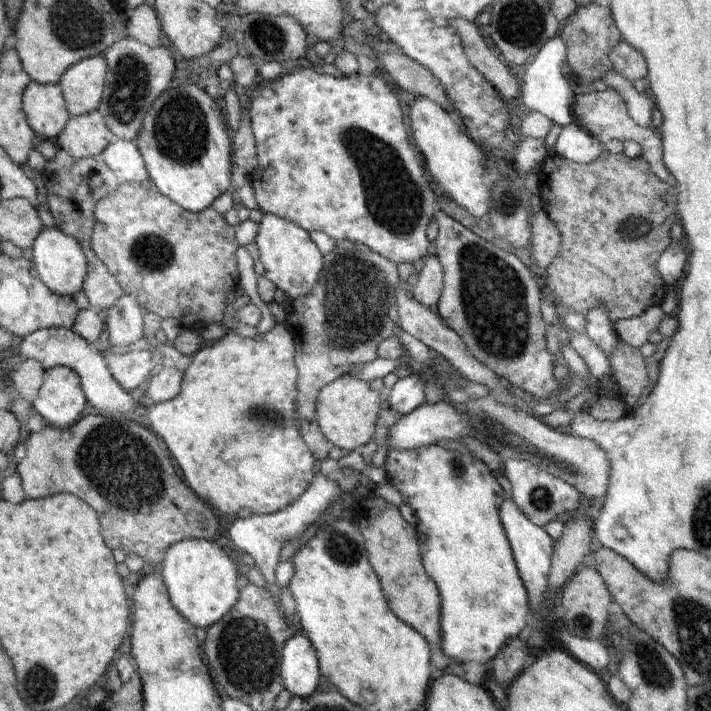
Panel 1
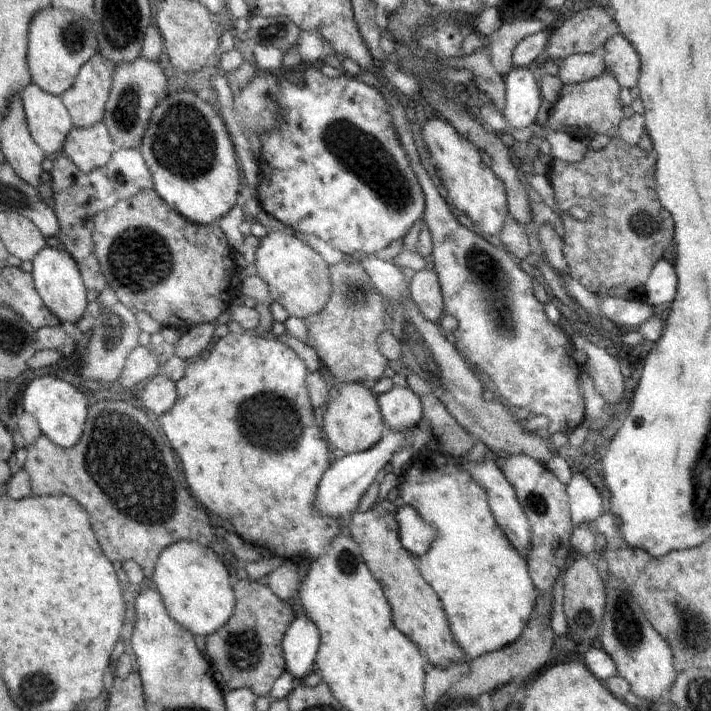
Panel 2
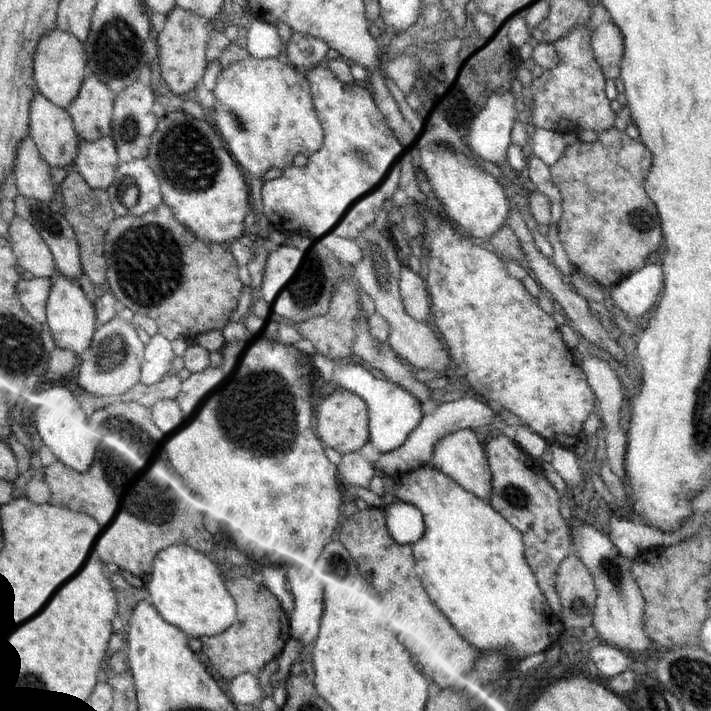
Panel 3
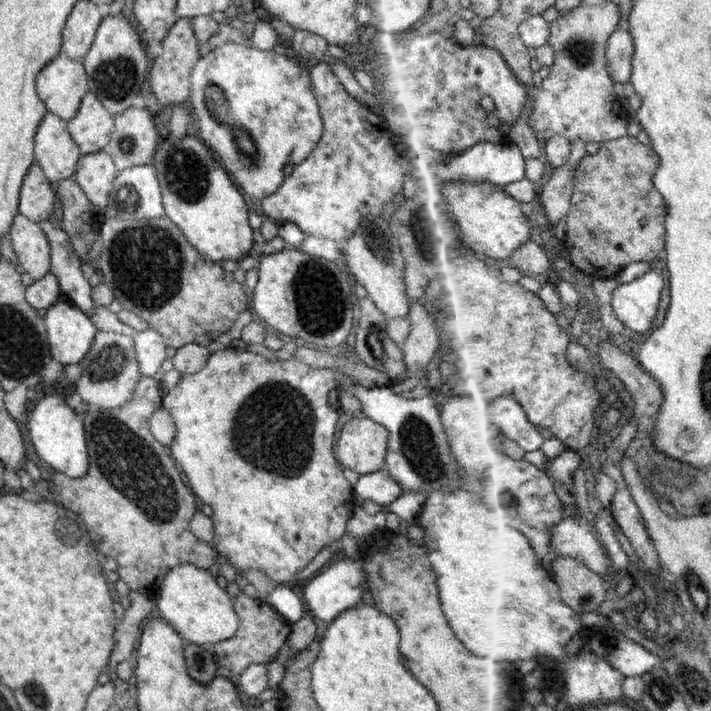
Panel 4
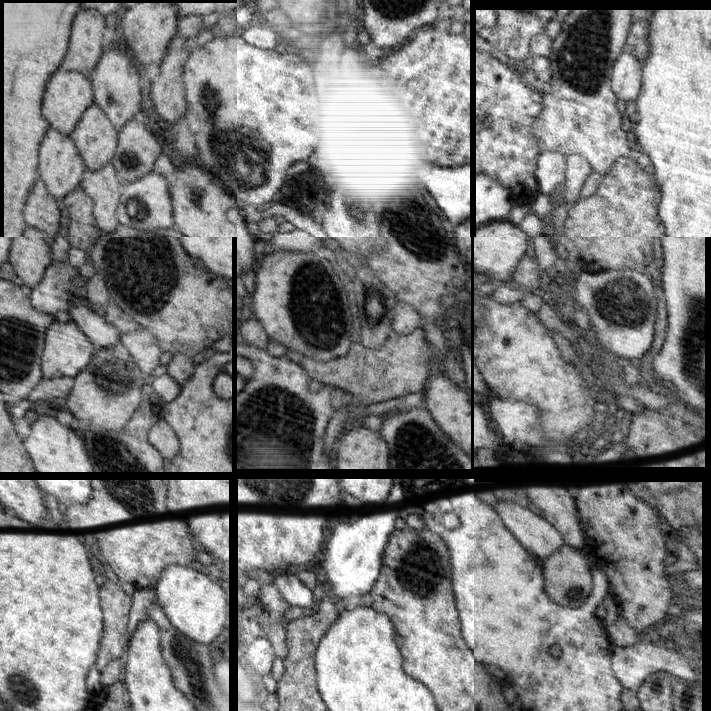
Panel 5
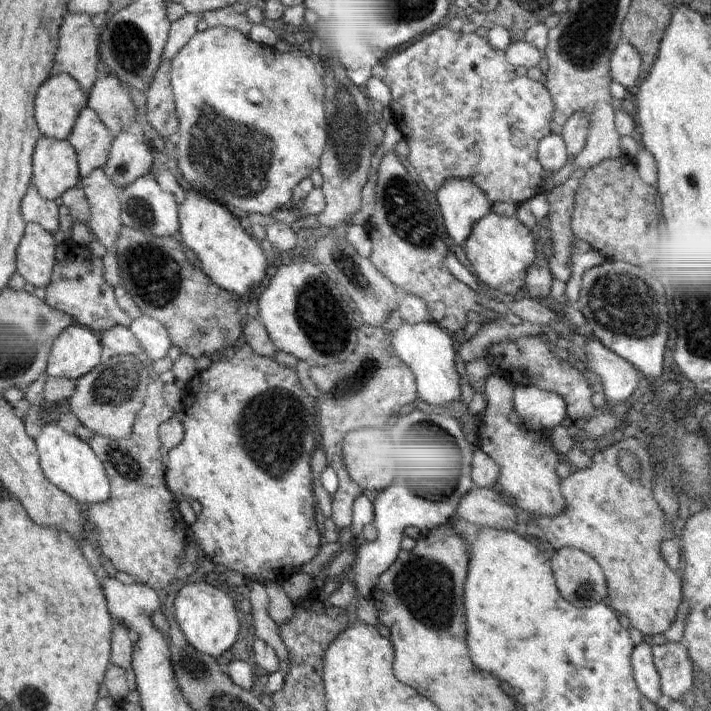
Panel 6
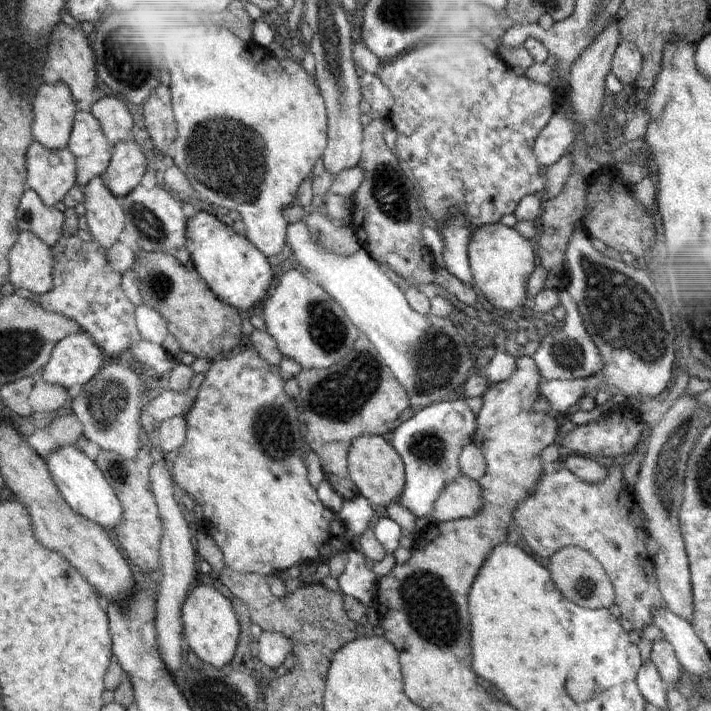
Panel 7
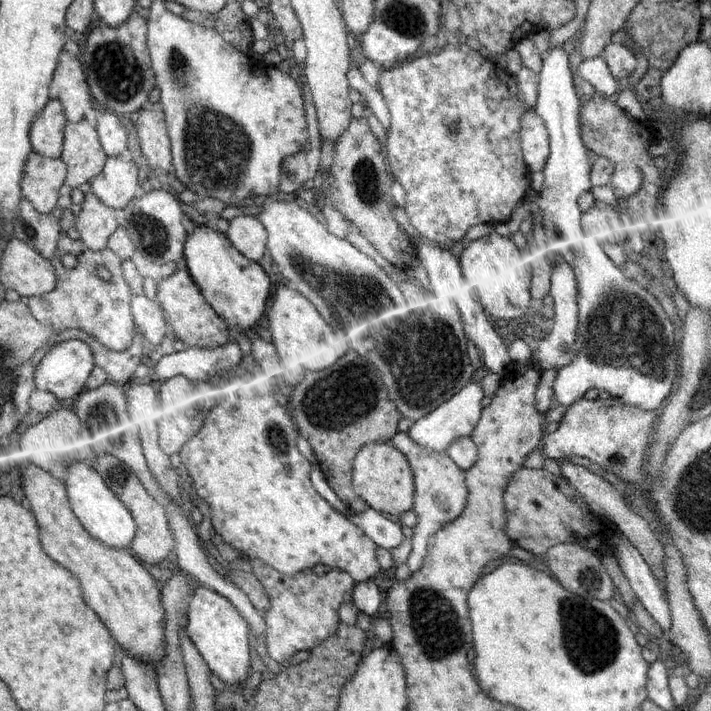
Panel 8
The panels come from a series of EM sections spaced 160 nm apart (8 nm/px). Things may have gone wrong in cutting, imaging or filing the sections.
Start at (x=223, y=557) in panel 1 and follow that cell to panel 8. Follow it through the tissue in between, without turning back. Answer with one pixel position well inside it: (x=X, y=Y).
(x=217, y=629)

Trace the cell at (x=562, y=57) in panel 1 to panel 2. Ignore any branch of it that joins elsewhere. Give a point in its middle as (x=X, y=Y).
(x=523, y=97)

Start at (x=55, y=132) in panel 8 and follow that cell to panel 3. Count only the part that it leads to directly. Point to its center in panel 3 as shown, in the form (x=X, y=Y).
(x=62, y=68)

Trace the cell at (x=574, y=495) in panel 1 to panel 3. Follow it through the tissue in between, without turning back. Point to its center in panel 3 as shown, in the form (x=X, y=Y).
(x=522, y=495)

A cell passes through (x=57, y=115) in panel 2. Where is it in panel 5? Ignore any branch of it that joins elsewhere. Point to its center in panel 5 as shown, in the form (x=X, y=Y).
(x=63, y=167)

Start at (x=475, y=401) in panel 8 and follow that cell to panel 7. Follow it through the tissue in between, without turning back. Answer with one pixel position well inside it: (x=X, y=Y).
(x=430, y=443)

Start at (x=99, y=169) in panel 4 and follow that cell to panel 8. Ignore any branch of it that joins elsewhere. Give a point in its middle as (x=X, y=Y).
(x=97, y=223)

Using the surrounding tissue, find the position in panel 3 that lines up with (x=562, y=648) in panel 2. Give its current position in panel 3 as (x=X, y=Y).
(x=556, y=644)

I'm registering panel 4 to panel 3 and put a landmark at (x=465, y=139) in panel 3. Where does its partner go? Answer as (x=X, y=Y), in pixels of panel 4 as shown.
(x=476, y=145)

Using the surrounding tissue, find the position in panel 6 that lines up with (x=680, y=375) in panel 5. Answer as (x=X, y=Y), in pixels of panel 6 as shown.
(x=685, y=368)

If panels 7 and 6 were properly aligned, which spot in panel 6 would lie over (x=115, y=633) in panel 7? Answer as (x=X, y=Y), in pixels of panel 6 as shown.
(x=115, y=633)

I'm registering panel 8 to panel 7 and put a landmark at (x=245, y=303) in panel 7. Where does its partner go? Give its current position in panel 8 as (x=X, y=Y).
(x=242, y=304)

